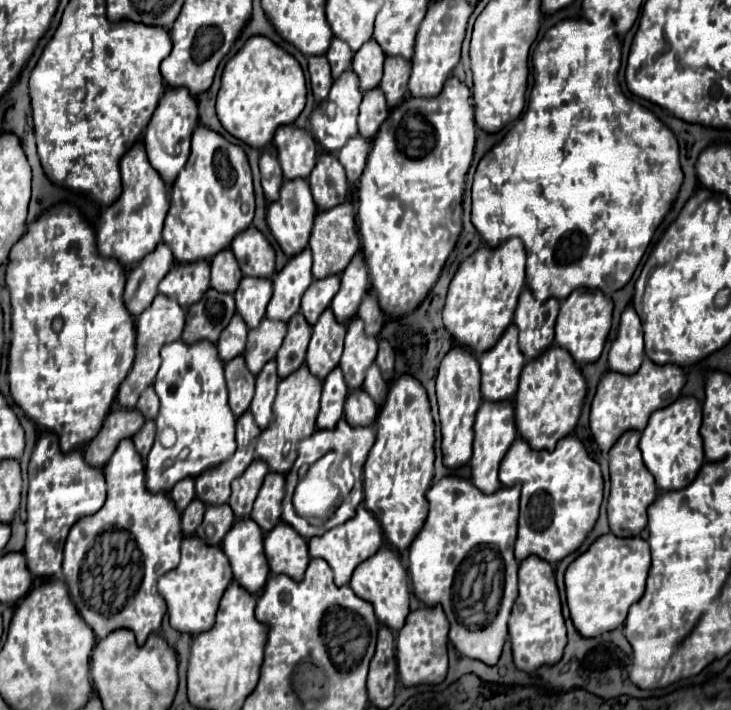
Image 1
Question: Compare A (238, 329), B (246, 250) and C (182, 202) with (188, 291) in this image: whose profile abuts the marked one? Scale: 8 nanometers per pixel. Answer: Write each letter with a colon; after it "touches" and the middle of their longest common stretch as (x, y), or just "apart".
A: apart
B: apart
C: touches (191, 262)

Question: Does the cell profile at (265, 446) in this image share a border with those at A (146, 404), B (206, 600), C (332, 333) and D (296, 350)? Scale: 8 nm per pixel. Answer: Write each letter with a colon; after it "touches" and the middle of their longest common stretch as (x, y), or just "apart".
A: apart
B: apart
C: touches (312, 373)
D: touches (293, 371)

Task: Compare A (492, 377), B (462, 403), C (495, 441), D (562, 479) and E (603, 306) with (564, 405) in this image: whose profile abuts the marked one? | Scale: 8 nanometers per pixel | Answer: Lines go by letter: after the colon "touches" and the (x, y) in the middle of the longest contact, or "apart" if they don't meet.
A: touches (518, 380)
B: apart
C: touches (514, 418)
D: touches (543, 449)
E: touches (569, 353)

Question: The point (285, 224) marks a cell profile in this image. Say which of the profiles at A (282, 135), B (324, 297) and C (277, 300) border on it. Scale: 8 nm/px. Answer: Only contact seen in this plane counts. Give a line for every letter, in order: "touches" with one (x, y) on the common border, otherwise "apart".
A: touches (296, 178)
B: apart
C: touches (299, 252)

